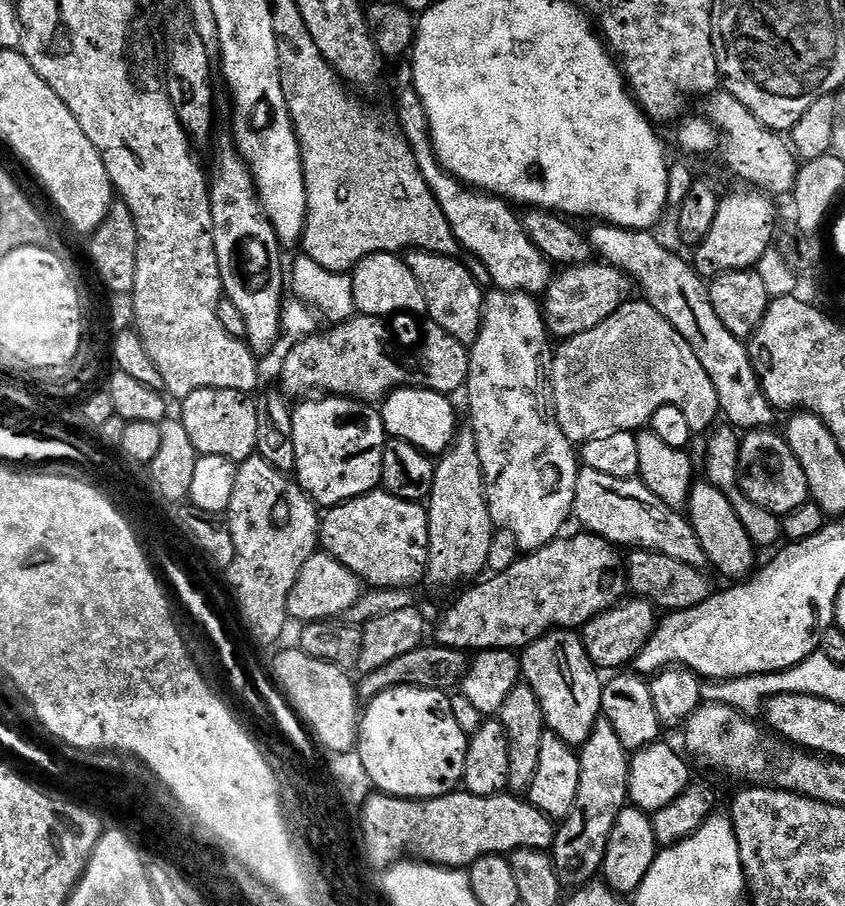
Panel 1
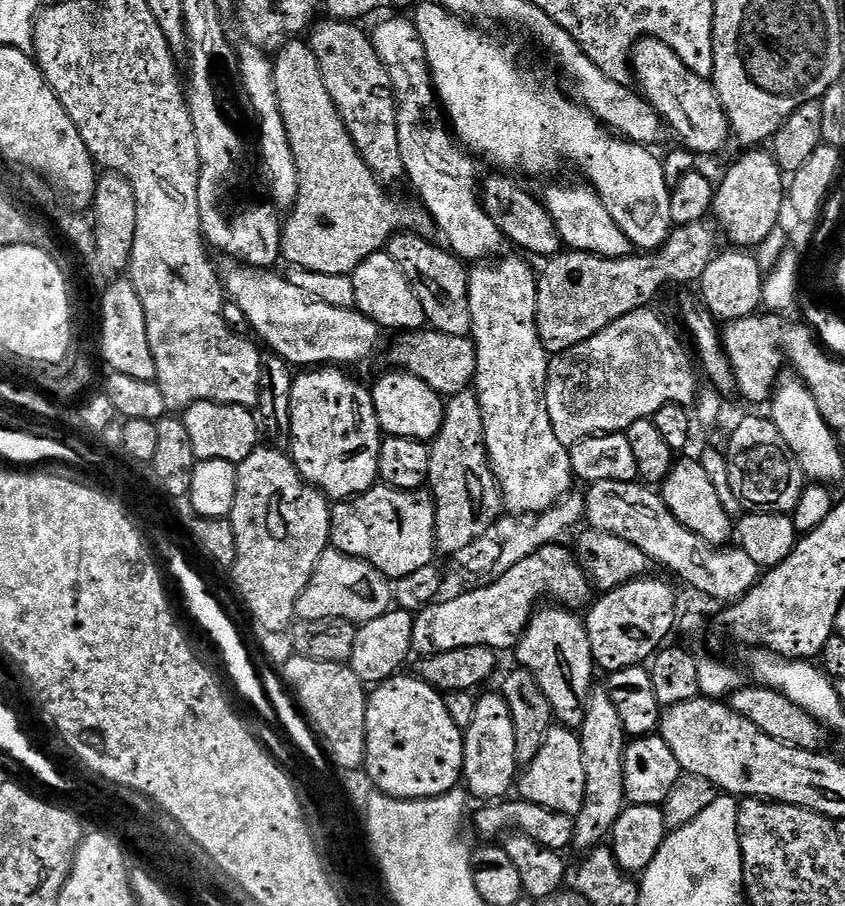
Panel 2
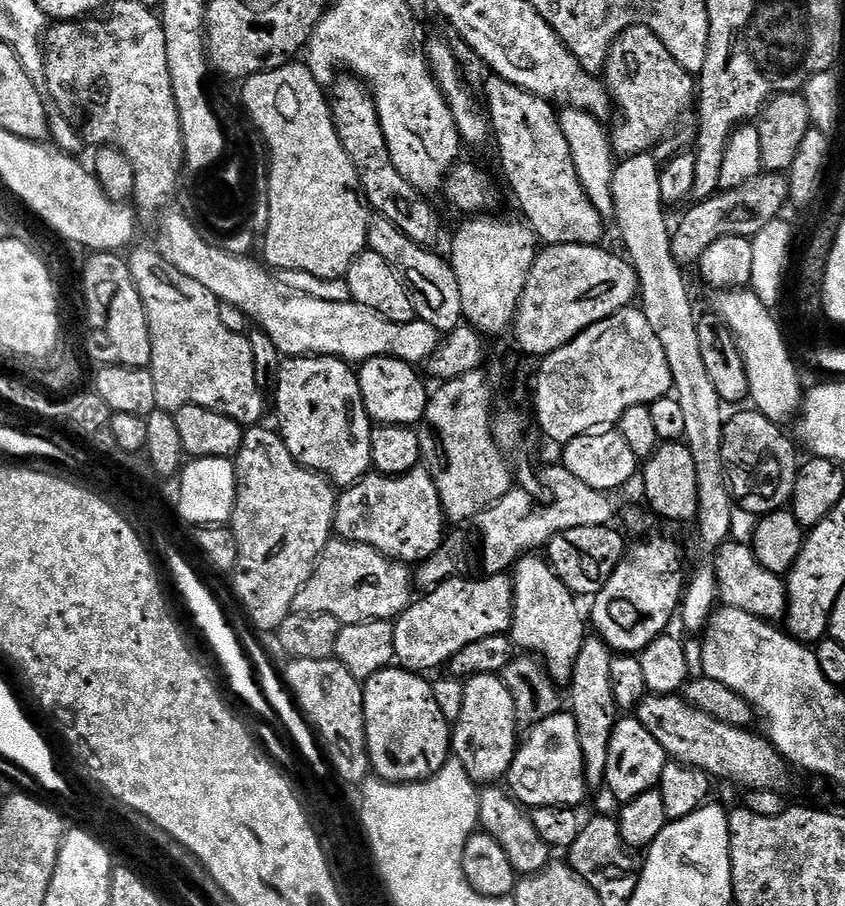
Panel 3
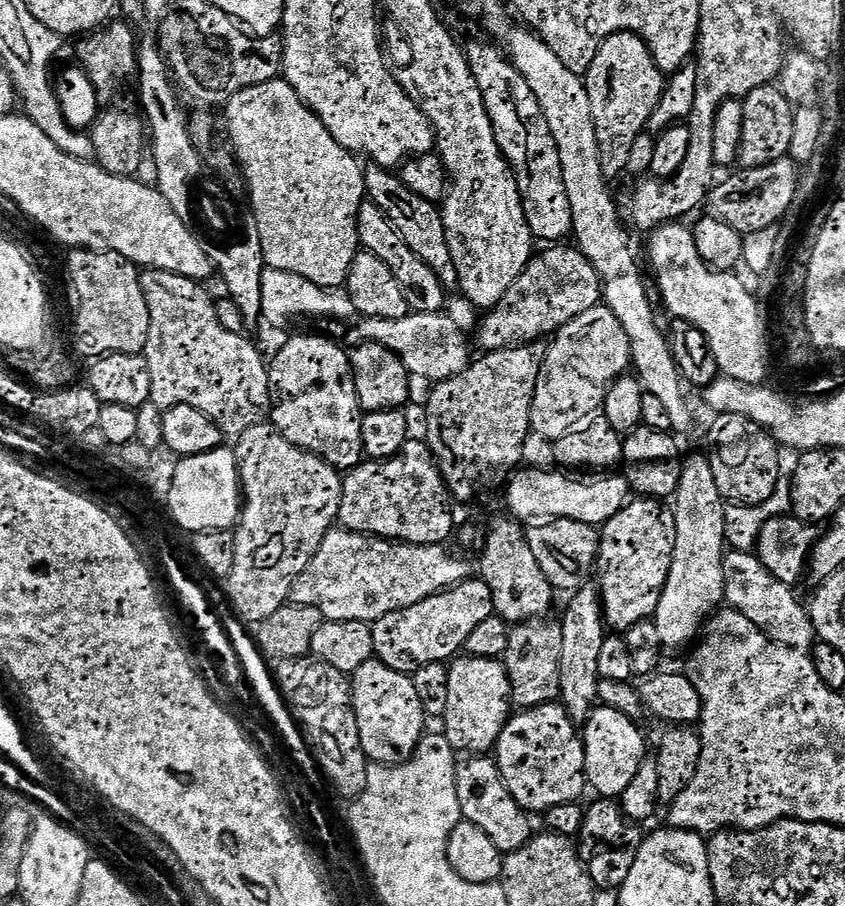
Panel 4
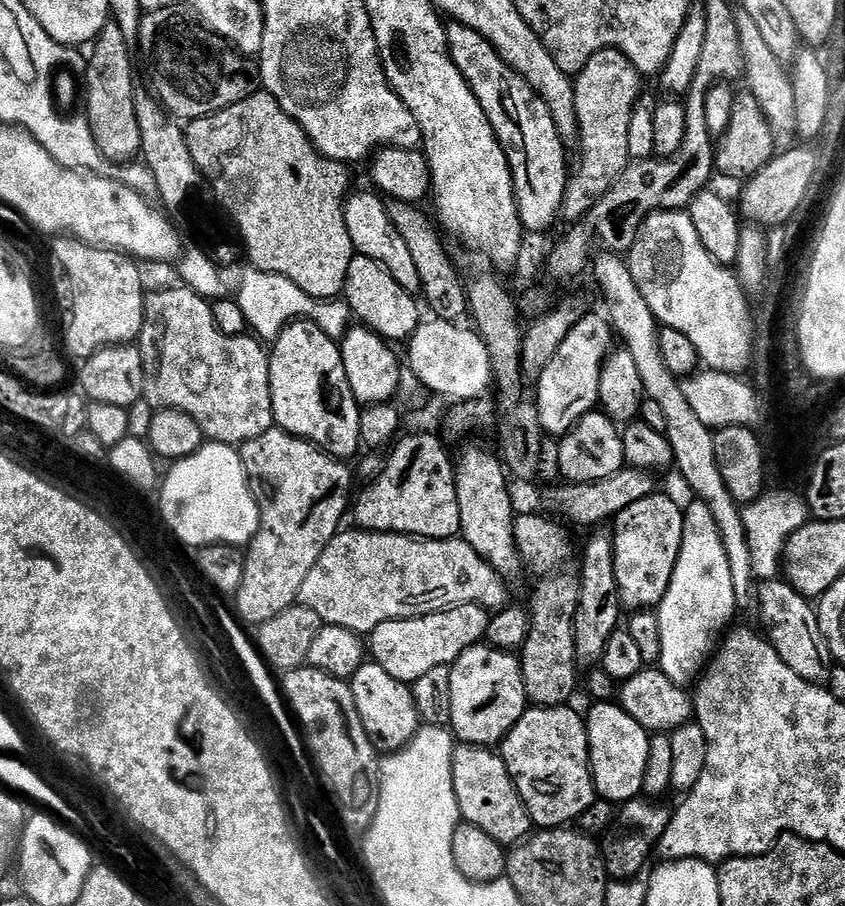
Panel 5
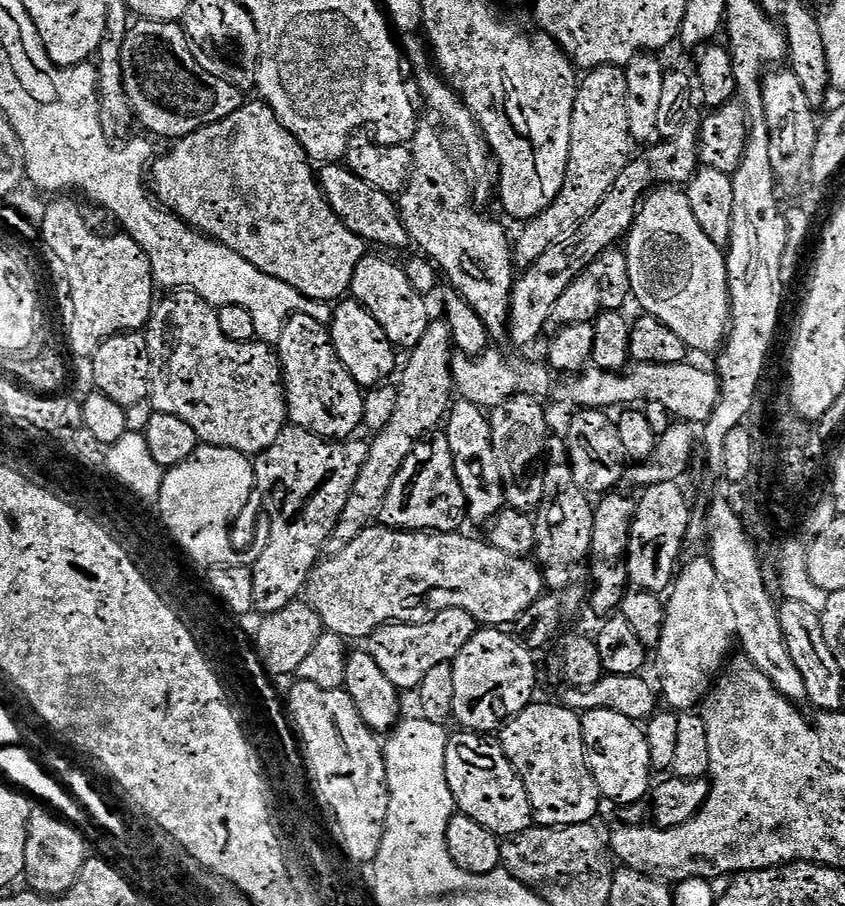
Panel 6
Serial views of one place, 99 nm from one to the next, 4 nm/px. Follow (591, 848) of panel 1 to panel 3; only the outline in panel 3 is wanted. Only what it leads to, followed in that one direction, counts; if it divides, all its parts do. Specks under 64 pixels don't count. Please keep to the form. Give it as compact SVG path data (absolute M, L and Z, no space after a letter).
M592 634L584 641L581 653L573 666L570 683L572 705L570 711L578 726L578 742L582 742L584 782L589 789L605 787L606 766L610 756L610 738L616 729L618 709L614 702L614 690L610 686L610 662L613 653L599 636Z

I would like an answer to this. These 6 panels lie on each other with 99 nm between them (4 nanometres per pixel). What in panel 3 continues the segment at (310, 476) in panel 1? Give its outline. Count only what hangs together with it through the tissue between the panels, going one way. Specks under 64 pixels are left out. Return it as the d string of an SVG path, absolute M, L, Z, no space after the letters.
M294 356L284 358L280 361L280 373L276 379L276 391L274 393L276 399L276 416L280 419L278 431L284 439L286 450L290 450L290 454L304 468L309 468L311 472L319 472L321 476L327 476L329 481L336 486L351 486L358 483L362 477L369 475L372 465L371 456L371 434L374 429L374 421L368 416L366 406L362 402L362 390L360 389L359 375L354 371L353 365L347 360L339 360L337 356Z

